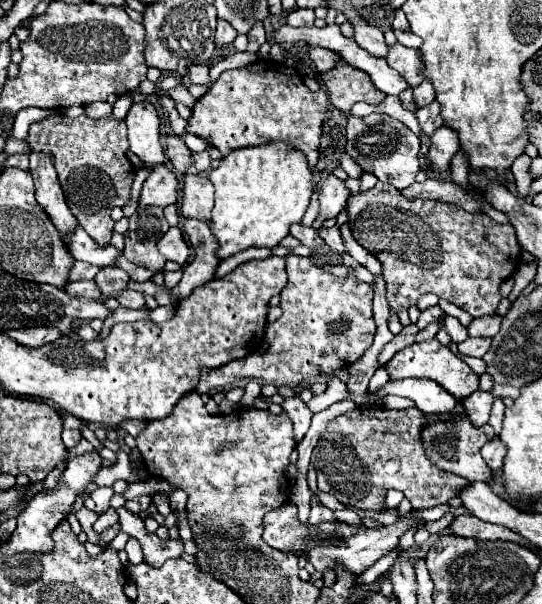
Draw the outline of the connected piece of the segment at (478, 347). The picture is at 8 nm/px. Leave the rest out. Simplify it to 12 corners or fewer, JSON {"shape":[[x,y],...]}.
{"shape":[[471,338],[457,344],[461,354],[481,358],[491,338]]}

